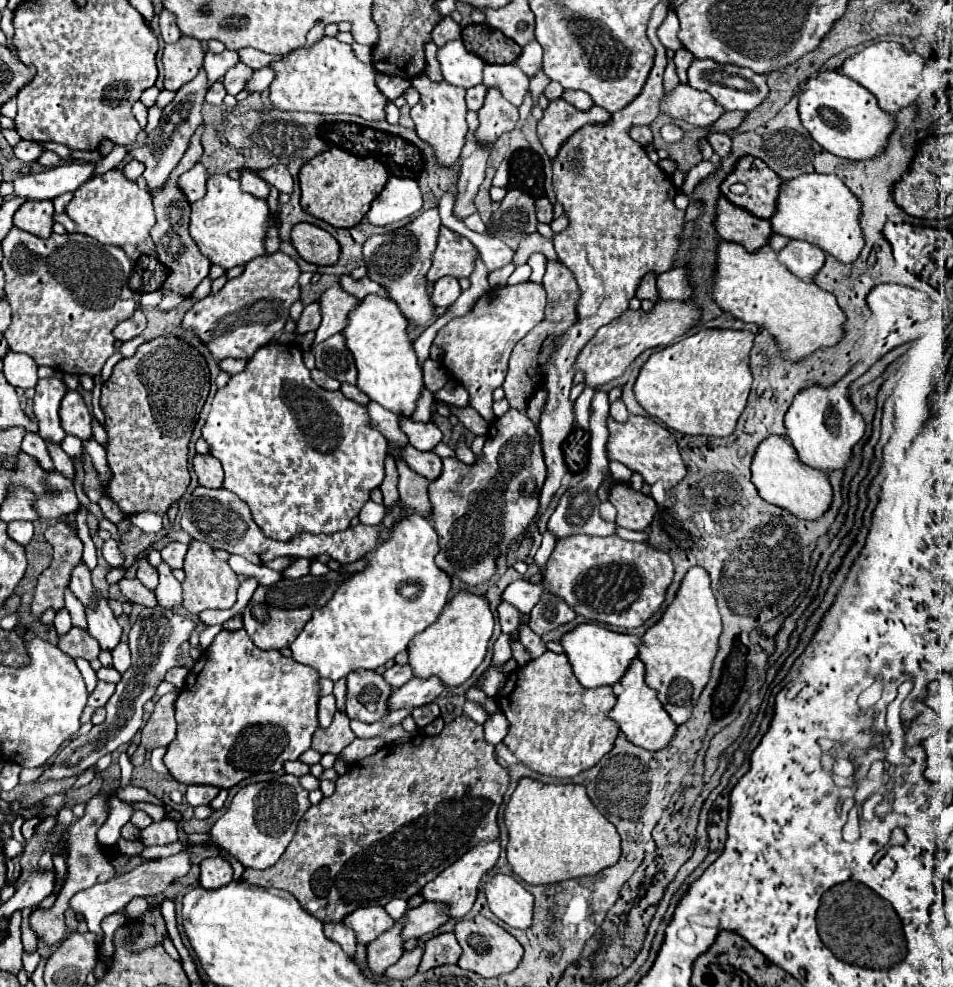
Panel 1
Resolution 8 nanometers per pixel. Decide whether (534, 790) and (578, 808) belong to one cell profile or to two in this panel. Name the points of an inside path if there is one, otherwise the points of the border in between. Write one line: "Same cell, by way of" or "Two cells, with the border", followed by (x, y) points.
Same cell, by way of (566, 815)

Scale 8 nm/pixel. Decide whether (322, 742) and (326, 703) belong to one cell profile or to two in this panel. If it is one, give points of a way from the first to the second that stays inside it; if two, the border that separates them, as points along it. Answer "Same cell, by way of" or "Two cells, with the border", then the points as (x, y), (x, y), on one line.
Two cells, with the border (320, 726), (322, 728), (329, 727), (329, 725), (331, 725), (332, 723), (332, 720), (334, 719), (335, 713), (338, 710)

